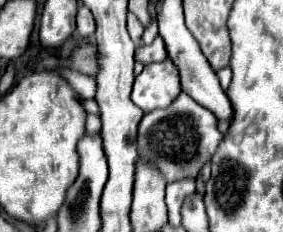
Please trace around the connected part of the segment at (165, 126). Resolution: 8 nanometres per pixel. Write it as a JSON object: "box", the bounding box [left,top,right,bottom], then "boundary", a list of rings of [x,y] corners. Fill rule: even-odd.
{"box":[138,92,224,182],"boundary":[[[180,92],[180,96],[168,106],[168,108],[156,108],[148,114],[144,114],[140,126],[138,126],[138,156],[140,160],[148,160],[148,164],[156,164],[160,168],[166,182],[192,178],[196,180],[202,166],[210,162],[216,148],[220,146],[220,140],[224,134],[218,130],[218,118],[208,112],[208,108],[196,104],[188,96],[188,92]]]}

